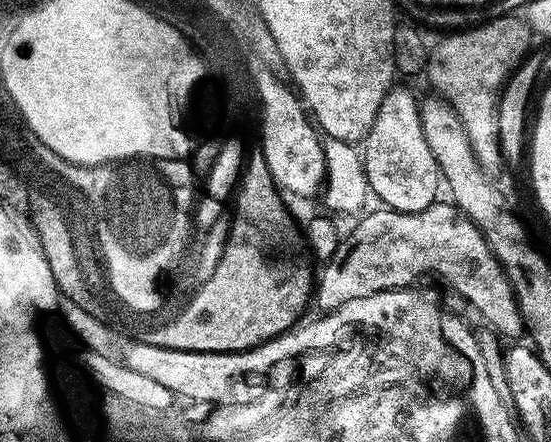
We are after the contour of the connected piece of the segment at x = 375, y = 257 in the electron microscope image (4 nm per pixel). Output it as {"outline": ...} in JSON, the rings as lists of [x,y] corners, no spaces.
{"outline":[[[436,200],[432,206],[421,212],[397,212],[386,208],[378,208],[372,214],[367,214],[340,241],[331,258],[326,259],[324,268],[317,274],[317,294],[319,306],[323,312],[333,311],[349,300],[357,300],[361,296],[373,296],[382,290],[402,290],[416,285],[415,278],[422,274],[436,274],[444,278],[446,285],[455,289],[467,301],[472,311],[483,317],[482,321],[490,326],[496,334],[507,340],[519,340],[525,334],[523,313],[515,299],[515,293],[503,266],[491,251],[491,245],[485,236],[469,220],[466,214],[455,205],[454,201]]]}

